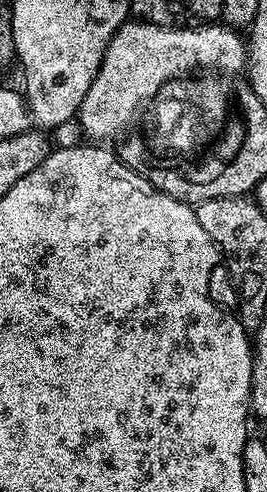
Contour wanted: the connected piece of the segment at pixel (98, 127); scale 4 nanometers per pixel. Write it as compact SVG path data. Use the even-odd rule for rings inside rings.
M127 21L114 34L112 41L106 47L100 69L88 89L84 101L76 116L76 123L82 126L82 131L90 141L117 140L123 134L122 130L134 119L138 106L142 102L153 100L155 93L170 79L189 76L201 69L206 73L223 73L222 71L238 71L247 66L248 43L235 28L225 25L202 25L206 27L170 27L165 31L162 25L154 21Z

